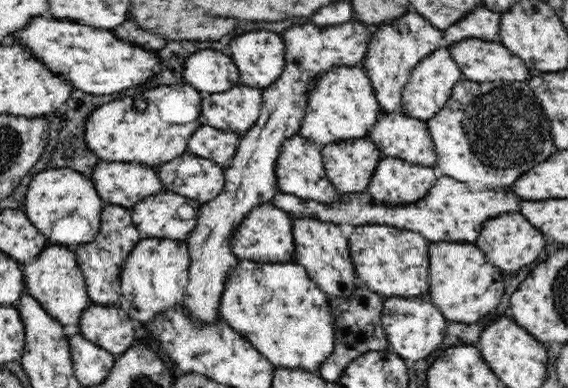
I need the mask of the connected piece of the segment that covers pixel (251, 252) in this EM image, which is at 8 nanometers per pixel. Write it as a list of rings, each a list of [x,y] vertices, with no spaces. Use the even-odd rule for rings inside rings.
[[[262,203],[246,213],[238,229],[230,237],[230,248],[241,262],[292,262],[294,253],[294,236],[292,235],[292,217],[284,210],[269,203]]]

